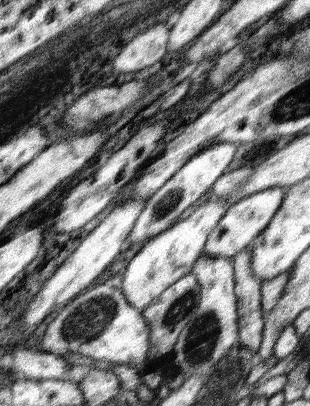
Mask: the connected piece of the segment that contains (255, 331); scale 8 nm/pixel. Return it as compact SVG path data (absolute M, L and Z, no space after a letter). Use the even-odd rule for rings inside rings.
M244 248L232 256L235 274L239 345L258 354L263 337L265 314L261 307L262 281L251 272L251 252Z

